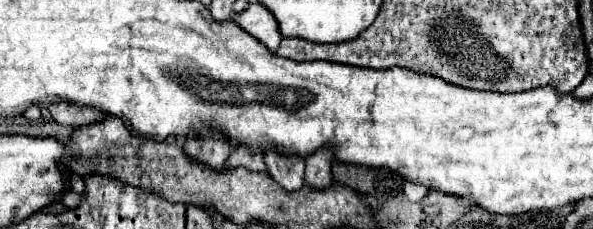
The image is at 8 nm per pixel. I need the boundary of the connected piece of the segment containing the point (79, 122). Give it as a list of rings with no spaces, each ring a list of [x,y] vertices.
[[[57,102],[49,106],[49,112],[55,118],[55,122],[59,122],[61,126],[71,126],[71,128],[81,128],[81,126],[89,126],[89,124],[97,124],[105,120],[105,114],[101,114],[101,110],[73,106],[69,102]]]

